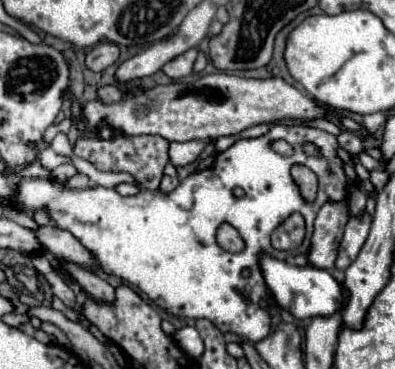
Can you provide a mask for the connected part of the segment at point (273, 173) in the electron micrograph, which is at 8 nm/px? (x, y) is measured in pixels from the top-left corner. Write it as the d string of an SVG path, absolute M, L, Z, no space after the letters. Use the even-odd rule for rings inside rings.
M271 125L271 129L257 139L239 139L235 141L229 149L221 151L215 155L215 161L209 169L203 171L195 171L191 175L187 175L175 191L171 193L161 193L161 191L141 191L135 197L123 197L119 195L115 189L107 189L107 187L87 187L81 191L73 191L73 189L65 189L63 185L55 183L53 179L23 179L19 183L17 189L17 201L27 209L27 211L35 211L37 207L45 209L49 217L55 219L57 227L71 231L101 263L103 271L109 275L117 275L127 283L137 285L143 293L147 293L147 297L161 309L165 309L167 313L173 313L177 317L187 317L187 319L209 319L215 327L219 327L223 333L231 331L237 333L241 337L245 337L251 343L257 343L261 339L265 339L271 333L271 317L265 309L259 307L263 295L267 293L267 285L259 267L259 257L263 253L277 257L277 259L293 259L299 253L307 251L309 245L309 237L313 233L313 219L319 211L319 207L327 201L347 201L347 205L351 207L351 217L359 217L365 213L365 201L367 195L361 187L351 185L349 177L345 175L343 169L343 161L337 157L337 137L331 133L325 133L321 129L315 127L303 127L303 125ZM275 139L285 139L287 143L291 143L291 147L295 149L295 153L291 157L283 157L279 153L275 153L269 143ZM305 141L315 143L323 155L321 157L309 157L303 153L301 145ZM301 163L307 165L311 171L315 171L315 175L319 177L319 193L317 199L313 203L307 203L301 193L299 187L295 185L289 169L291 165ZM235 187L241 187L245 191L243 199L235 199L233 191ZM291 213L301 213L305 217L307 223L307 237L305 241L293 249L293 251L275 251L271 247L271 233L275 231L275 227L279 227ZM229 221L241 235L241 239L245 241L245 249L241 253L229 253L225 249L221 249L215 241L215 231L221 223ZM243 269L251 269L249 277L243 277L241 271Z

